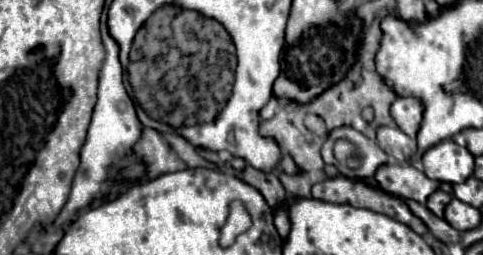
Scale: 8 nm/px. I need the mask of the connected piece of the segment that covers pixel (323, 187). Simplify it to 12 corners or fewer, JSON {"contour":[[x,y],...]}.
{"contour":[[346,176],[314,184],[312,198],[382,212],[428,234],[406,202]]}

